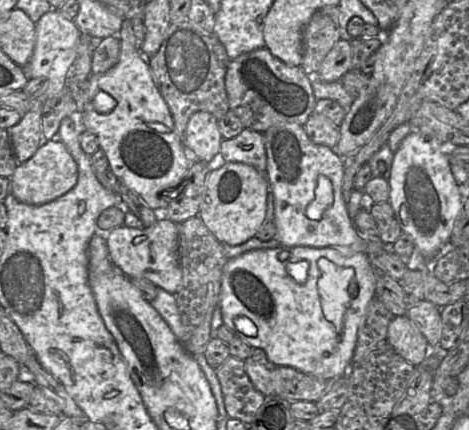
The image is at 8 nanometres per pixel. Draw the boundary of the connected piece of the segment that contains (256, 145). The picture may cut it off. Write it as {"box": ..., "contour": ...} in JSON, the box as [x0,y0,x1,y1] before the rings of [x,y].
{"box":[220,128,267,176],"contour":[[[244,128],[235,138],[222,139],[220,155],[226,162],[248,164],[266,176],[267,155],[264,133]]]}

